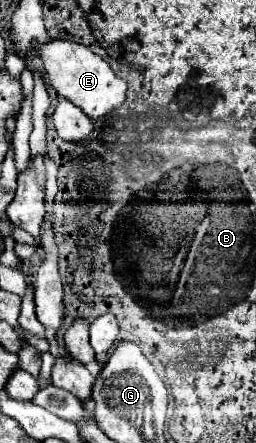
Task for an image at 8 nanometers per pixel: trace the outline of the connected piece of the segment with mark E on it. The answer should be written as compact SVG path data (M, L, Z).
M49 39L47 43L33 45L33 47L35 47L35 53L41 57L49 83L57 91L57 95L81 107L83 113L89 115L91 119L103 117L113 107L119 107L123 103L127 83L119 79L113 73L113 69L99 55L89 51L85 45L69 39Z

